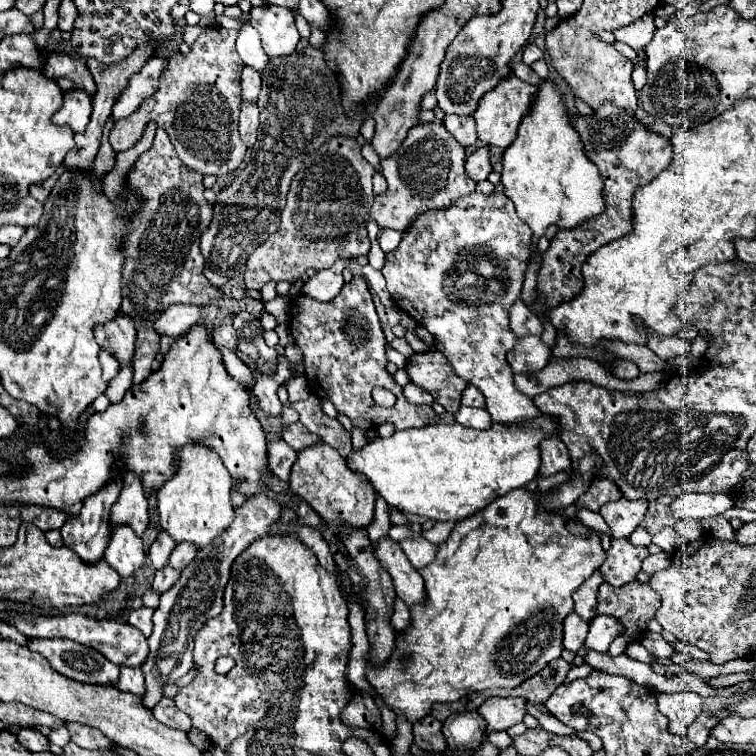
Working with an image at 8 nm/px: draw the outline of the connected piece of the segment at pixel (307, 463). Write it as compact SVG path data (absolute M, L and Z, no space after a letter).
M327 443L311 445L297 453L297 461L291 469L289 479L291 489L303 497L317 513L325 519L325 523L339 533L345 527L367 527L373 519L375 509L375 493L369 483L363 483L355 473L349 473L345 459Z

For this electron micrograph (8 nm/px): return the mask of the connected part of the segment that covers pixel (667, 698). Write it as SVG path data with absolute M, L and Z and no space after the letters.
M657 693L659 711L669 719L669 733L677 737L687 737L689 725L701 713L703 699L697 693Z

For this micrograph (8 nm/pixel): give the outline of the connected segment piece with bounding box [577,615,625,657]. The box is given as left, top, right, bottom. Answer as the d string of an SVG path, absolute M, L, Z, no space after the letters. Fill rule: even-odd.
M609 615L595 617L589 623L589 633L587 633L585 647L577 655L583 657L587 653L587 649L593 649L593 651L599 651L599 653L607 653L609 645L613 643L613 639L617 635L621 635L623 631L625 631L625 627L615 617L609 617Z

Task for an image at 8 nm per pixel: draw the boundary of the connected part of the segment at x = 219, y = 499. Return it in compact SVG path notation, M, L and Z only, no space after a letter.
M189 441L187 445L179 447L175 453L175 459L177 461L175 461L173 477L169 477L159 489L159 523L177 543L193 541L197 547L209 545L209 541L213 541L213 537L217 537L217 533L223 533L233 523L234 507L231 505L231 497L229 497L233 477L225 469L221 457L199 441Z

